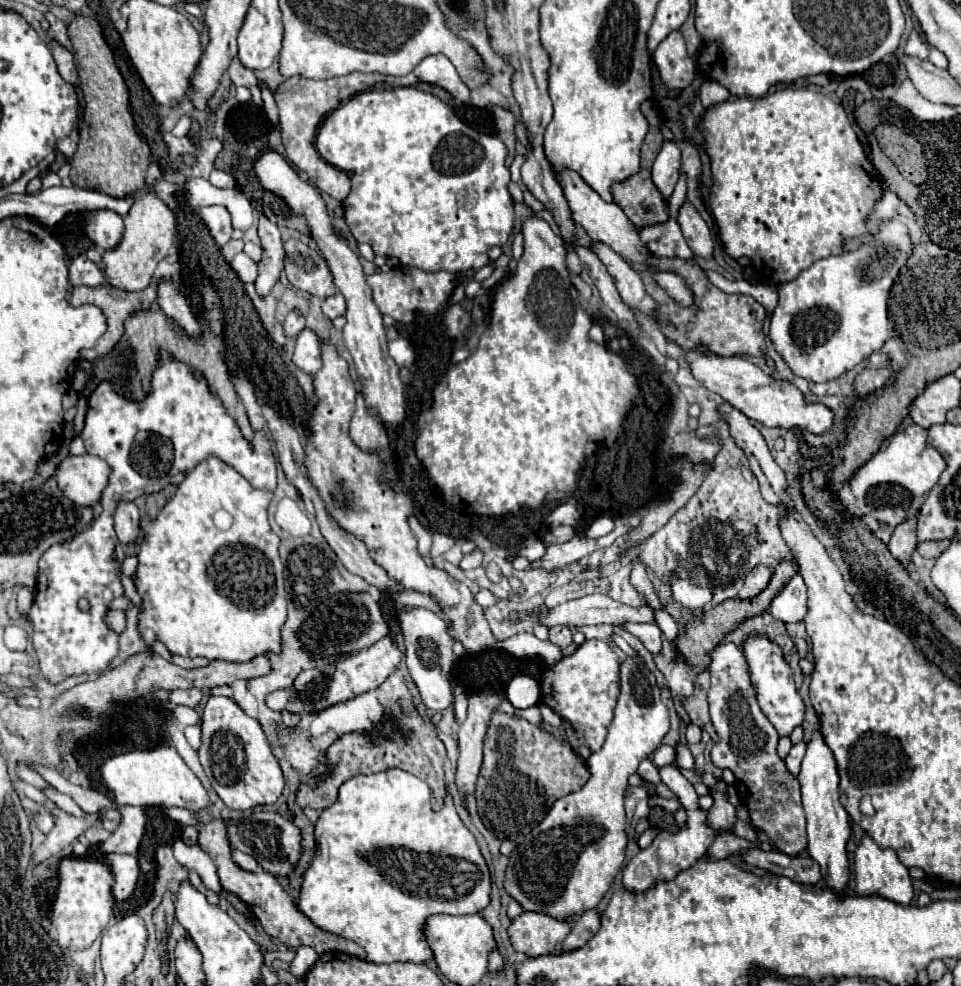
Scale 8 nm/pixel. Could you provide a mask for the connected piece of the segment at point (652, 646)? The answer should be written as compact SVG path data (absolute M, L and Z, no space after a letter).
M626 623L624 627L626 627L632 635L636 635L652 655L660 655L660 653L662 653L662 631L658 629L658 625Z

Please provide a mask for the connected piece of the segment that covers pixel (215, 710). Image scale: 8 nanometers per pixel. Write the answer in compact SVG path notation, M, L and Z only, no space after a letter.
M210 697L206 701L202 711L202 747L198 755L212 789L230 809L246 811L258 805L272 805L282 795L284 777L262 725L228 697Z

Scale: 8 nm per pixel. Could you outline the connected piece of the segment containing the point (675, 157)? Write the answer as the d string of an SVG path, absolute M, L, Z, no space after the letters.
M664 141L654 165L652 165L652 179L664 197L668 199L674 191L674 185L680 175L680 147L674 141Z

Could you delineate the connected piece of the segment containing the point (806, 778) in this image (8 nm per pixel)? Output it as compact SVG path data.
M816 717L812 739L806 743L806 757L802 761L802 771L798 775L802 805L808 821L808 853L822 867L822 875L828 887L844 891L848 883L848 853L846 843L850 839L850 815L838 801L838 763L826 745L822 723Z

